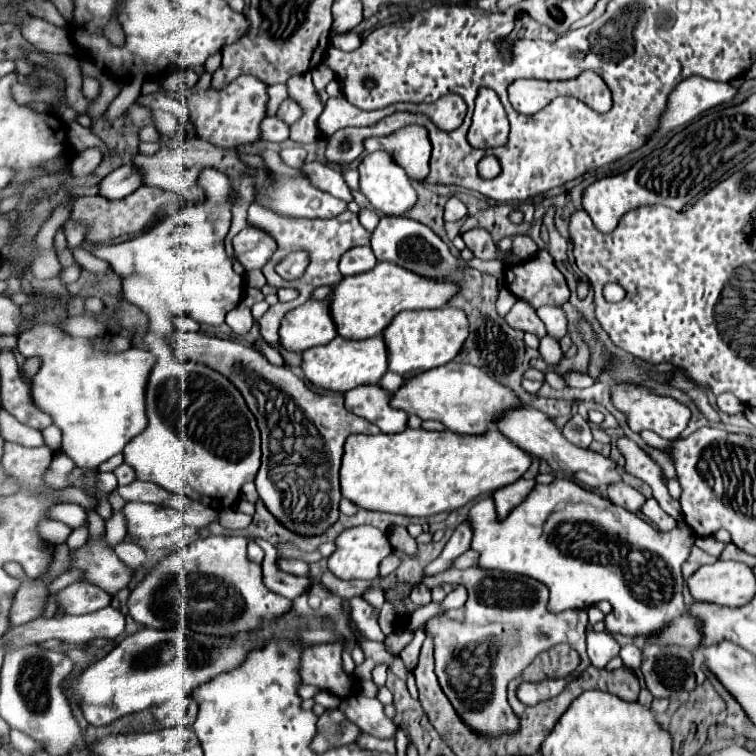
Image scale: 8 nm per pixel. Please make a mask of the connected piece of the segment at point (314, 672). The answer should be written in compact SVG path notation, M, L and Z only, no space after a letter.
M314 645L300 655L300 683L316 685L338 699L350 699L360 693L356 677L342 669L342 645Z

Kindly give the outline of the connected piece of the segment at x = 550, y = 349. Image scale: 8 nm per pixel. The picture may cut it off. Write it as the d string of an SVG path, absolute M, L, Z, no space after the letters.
M546 335L542 341L540 341L540 353L542 353L542 357L548 361L548 363L552 363L552 365L556 365L560 359L562 359L562 349L560 349L560 341L558 339L552 339L550 335Z

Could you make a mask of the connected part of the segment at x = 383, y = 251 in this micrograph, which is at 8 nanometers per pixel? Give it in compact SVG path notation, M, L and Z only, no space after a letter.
M382 217L378 227L372 233L372 251L378 261L390 261L396 263L404 269L410 269L418 275L424 277L434 277L434 279L446 279L452 277L458 269L464 267L476 267L480 261L460 261L456 259L448 245L426 225L410 219L410 217Z

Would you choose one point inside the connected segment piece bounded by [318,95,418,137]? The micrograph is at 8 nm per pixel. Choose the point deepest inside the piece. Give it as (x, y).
(338, 113)

